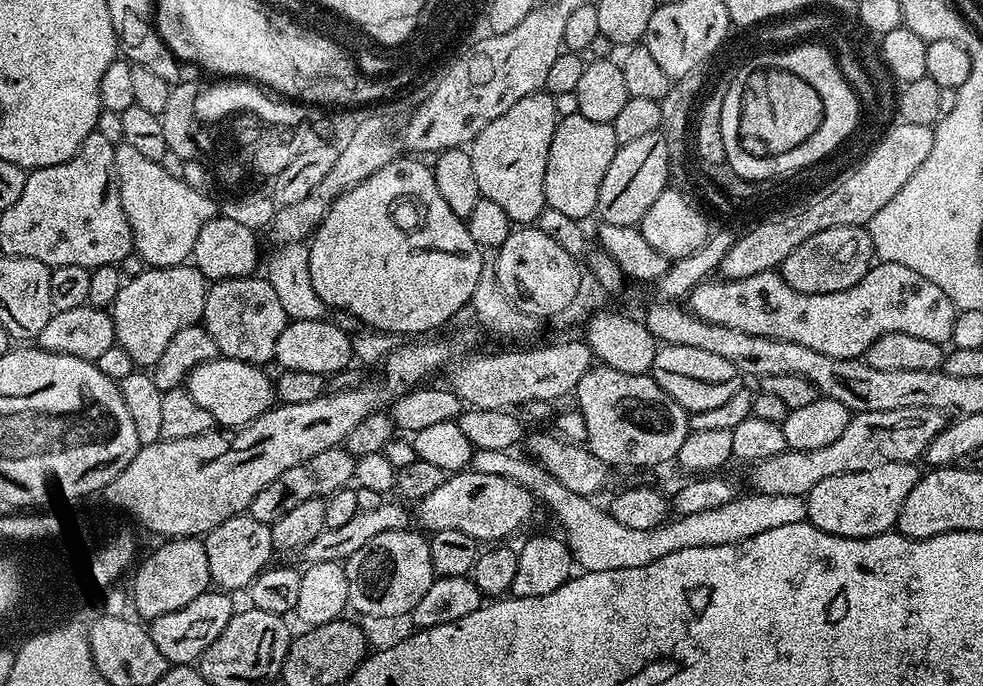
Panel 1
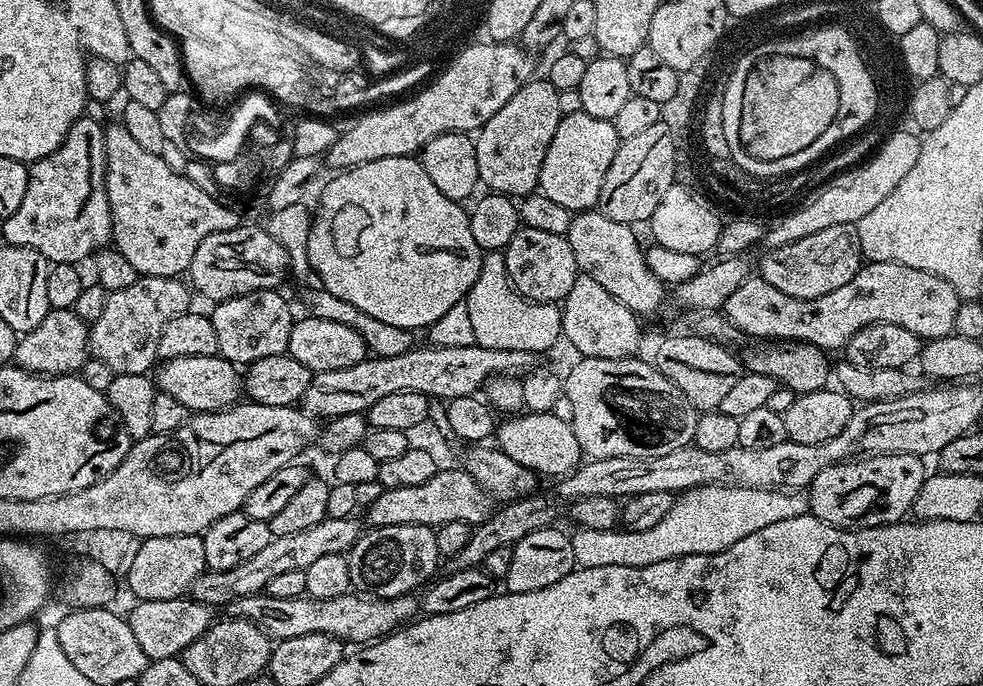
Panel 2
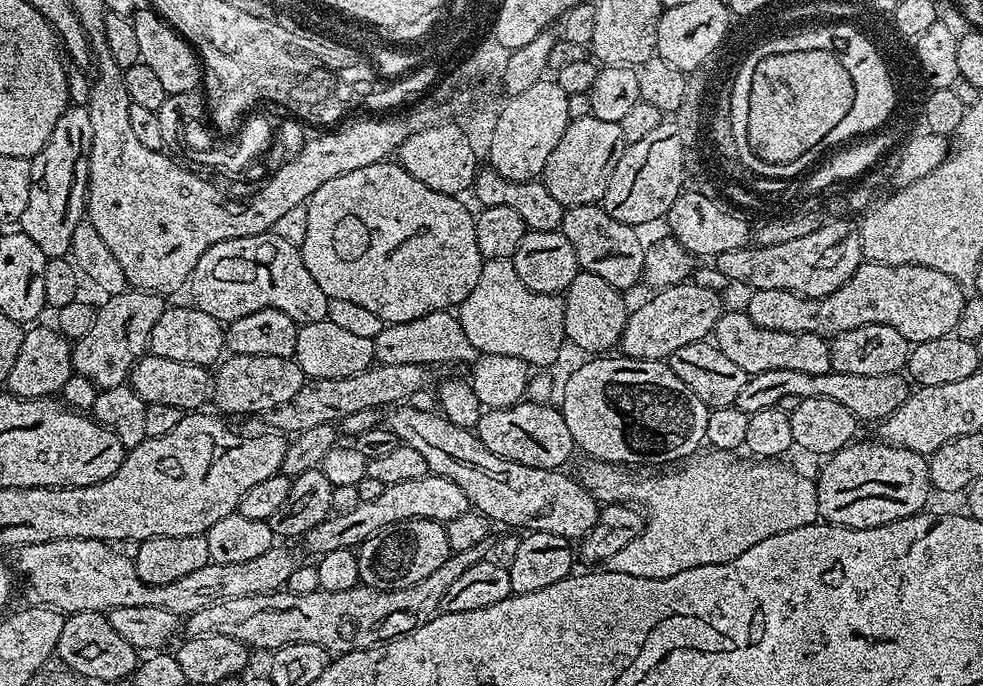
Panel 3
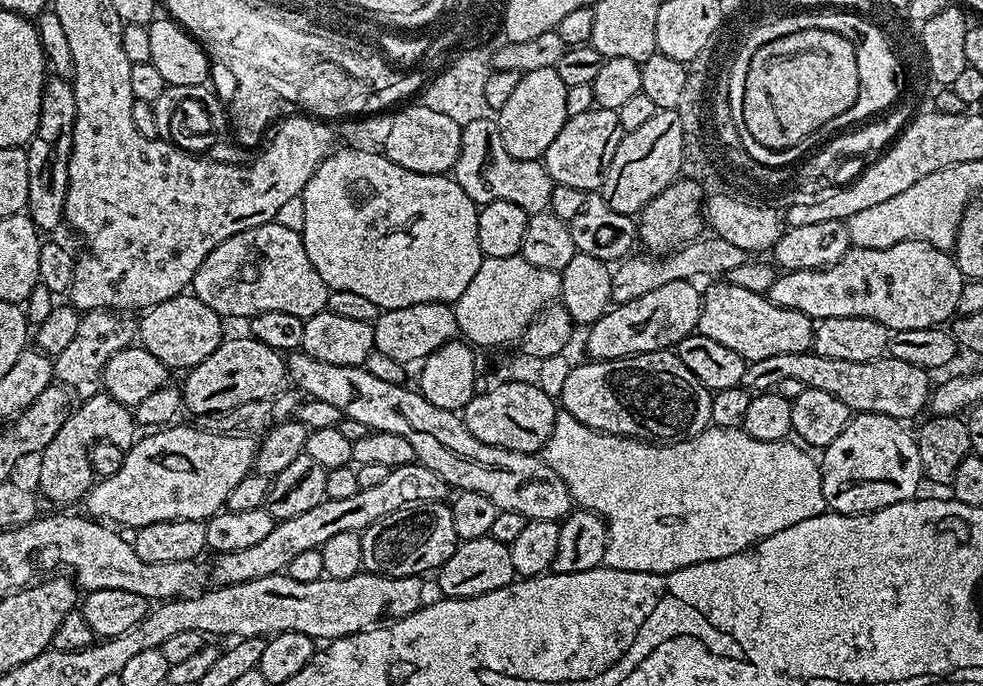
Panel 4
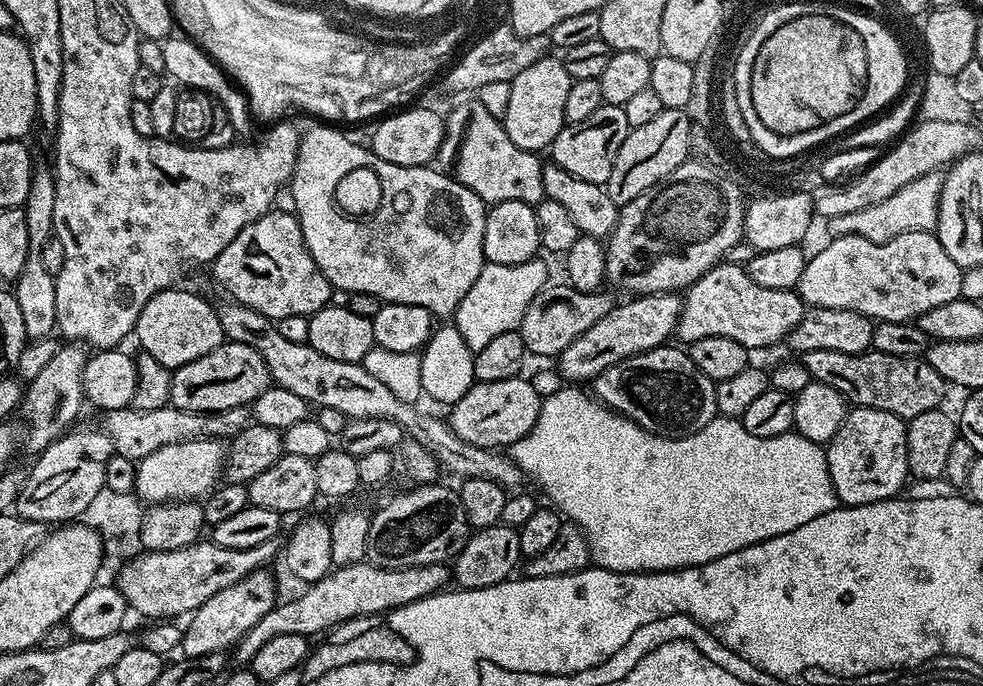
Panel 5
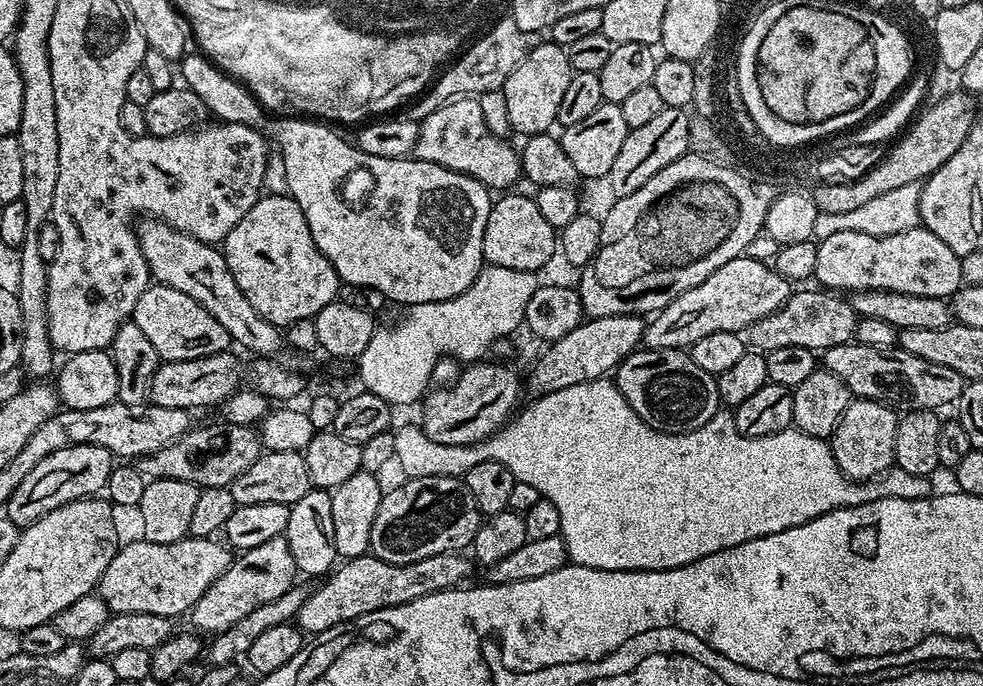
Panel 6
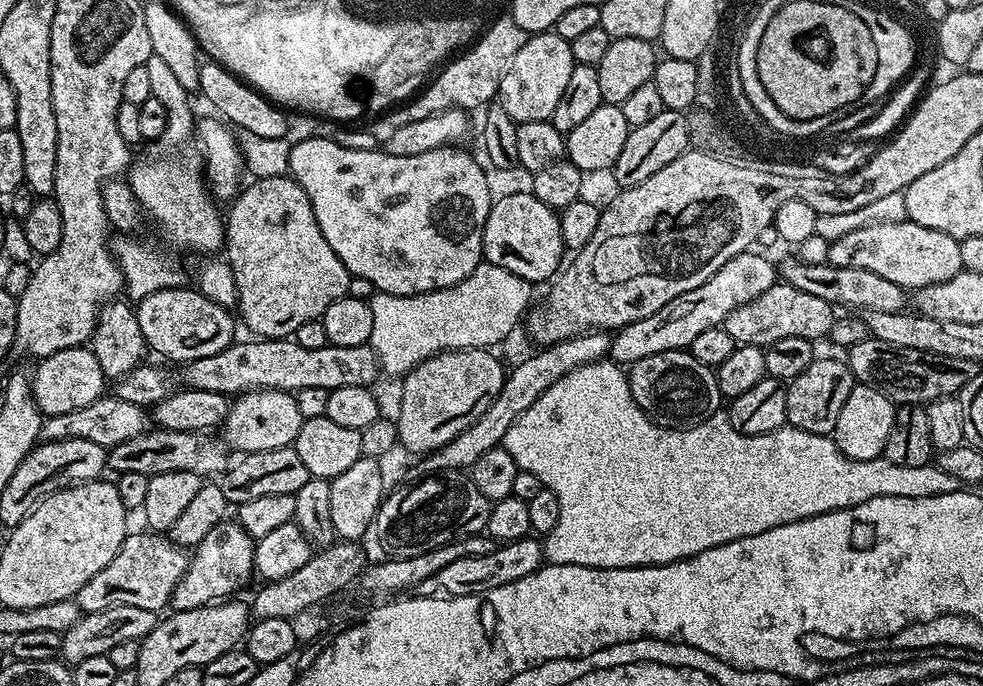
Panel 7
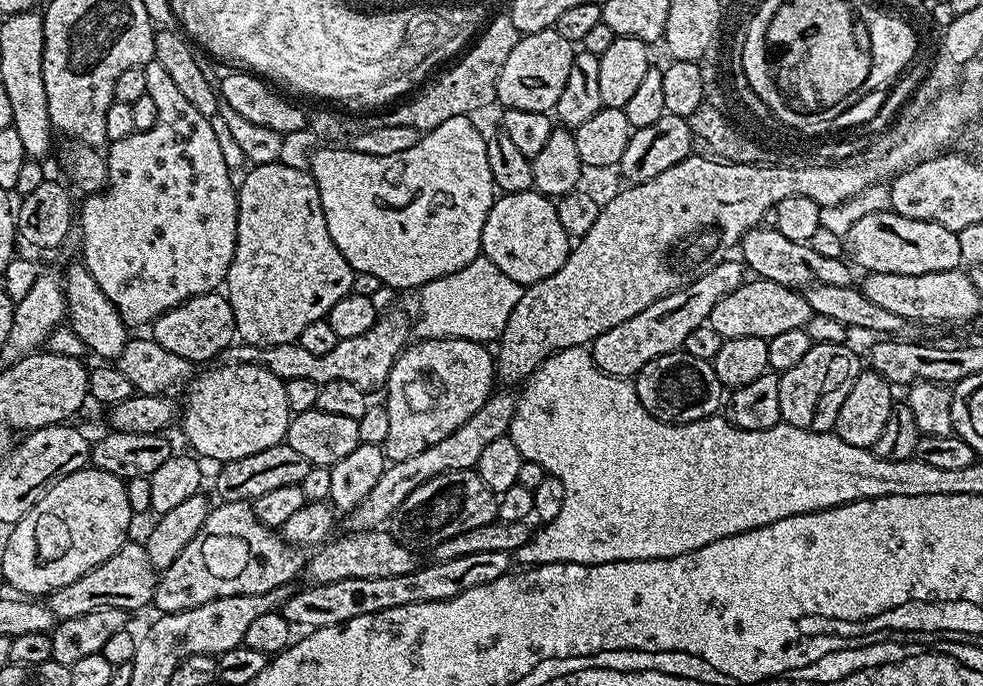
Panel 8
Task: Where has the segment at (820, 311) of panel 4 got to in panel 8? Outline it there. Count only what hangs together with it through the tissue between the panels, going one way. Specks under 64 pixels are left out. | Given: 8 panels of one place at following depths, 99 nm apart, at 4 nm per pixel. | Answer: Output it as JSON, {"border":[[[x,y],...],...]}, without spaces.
{"border":[[[891,210],[866,214],[866,218],[854,222],[843,237],[847,259],[857,269],[864,268],[865,273],[934,274],[942,270],[957,270],[962,264],[955,232],[946,230],[946,226],[938,226],[938,222],[902,218]]]}

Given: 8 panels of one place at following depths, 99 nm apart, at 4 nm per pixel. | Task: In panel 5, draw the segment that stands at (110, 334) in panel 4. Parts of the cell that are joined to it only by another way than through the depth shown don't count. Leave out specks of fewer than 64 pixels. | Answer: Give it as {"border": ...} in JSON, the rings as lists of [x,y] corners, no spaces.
{"border":[[[79,342],[61,343],[56,349],[56,356],[50,358],[50,363],[38,373],[38,378],[27,381],[18,412],[24,415],[28,423],[28,432],[26,428],[22,444],[32,454],[39,454],[49,448],[59,436],[63,436],[77,423],[75,420],[80,416],[80,407],[86,404],[84,367],[89,355],[89,349]]]}

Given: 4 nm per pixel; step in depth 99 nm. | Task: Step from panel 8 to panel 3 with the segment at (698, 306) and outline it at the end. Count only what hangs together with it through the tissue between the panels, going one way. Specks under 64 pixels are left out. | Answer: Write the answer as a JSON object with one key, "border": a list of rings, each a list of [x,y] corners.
{"border":[[[721,311],[714,327],[714,343],[716,347],[734,362],[745,374],[761,372],[770,368],[790,368],[799,372],[820,374],[831,369],[829,341],[821,333],[811,330],[788,331],[764,328],[755,324],[747,311]]]}

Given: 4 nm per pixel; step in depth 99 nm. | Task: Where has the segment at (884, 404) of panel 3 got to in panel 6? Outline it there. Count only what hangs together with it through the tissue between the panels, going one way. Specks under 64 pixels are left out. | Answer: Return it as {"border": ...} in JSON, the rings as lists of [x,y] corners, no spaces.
{"border":[[[855,342],[830,346],[823,349],[822,368],[823,371],[834,374],[834,378],[842,378],[853,397],[879,400],[880,403],[896,410],[940,410],[943,404],[955,405],[964,393],[966,383],[964,376],[958,374],[958,370],[950,370],[950,366],[938,366],[938,362],[926,362],[926,358],[918,358],[899,346],[879,348]]]}

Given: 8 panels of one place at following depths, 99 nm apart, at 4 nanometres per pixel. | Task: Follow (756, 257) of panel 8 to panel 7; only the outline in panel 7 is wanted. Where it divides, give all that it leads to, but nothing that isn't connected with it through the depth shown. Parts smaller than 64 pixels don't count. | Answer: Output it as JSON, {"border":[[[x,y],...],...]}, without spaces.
{"border":[[[792,258],[778,268],[783,283],[798,286],[798,290],[806,290],[806,294],[815,294],[817,298],[826,298],[833,306],[844,307],[844,310],[888,310],[890,312],[905,311],[904,296],[906,290],[887,278],[874,274],[874,270],[858,270],[857,267],[834,266],[833,264],[810,265],[798,258]]]}

